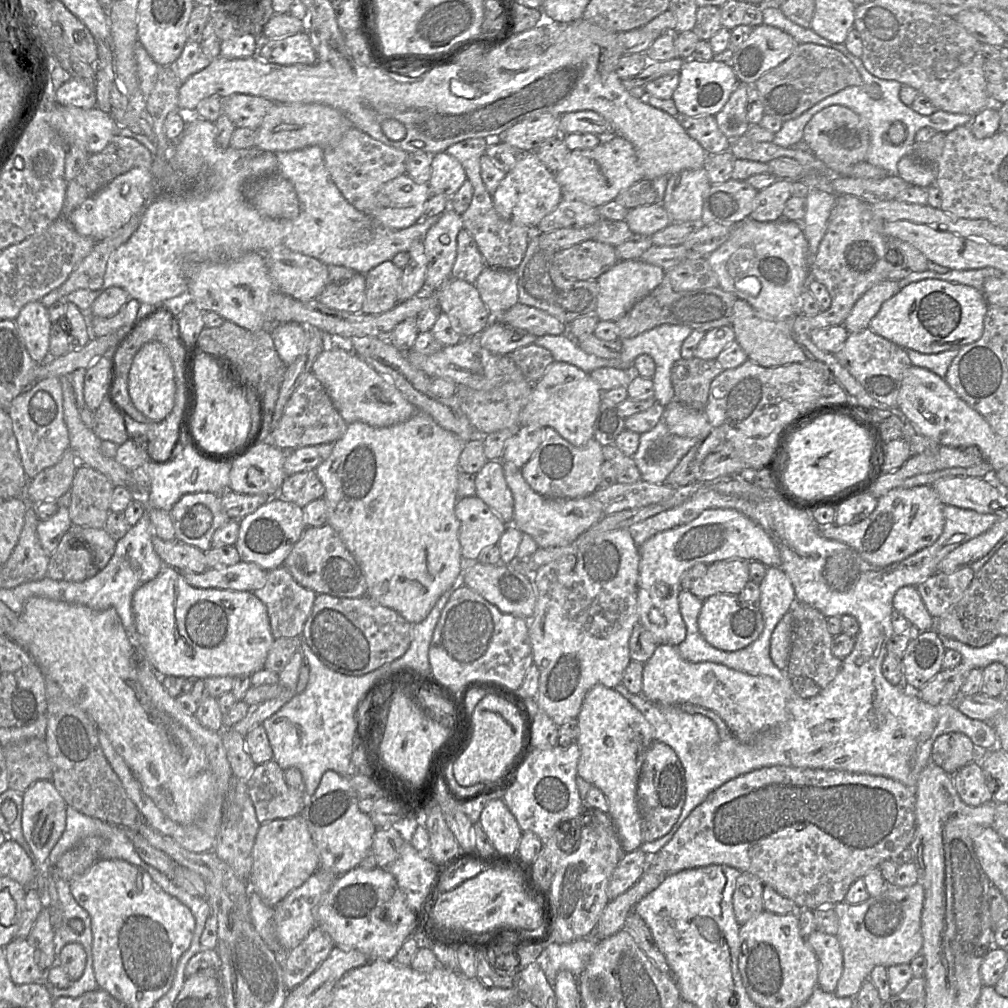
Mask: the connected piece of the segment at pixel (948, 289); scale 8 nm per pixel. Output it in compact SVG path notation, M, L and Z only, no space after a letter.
M926 279L900 289L883 303L868 328L899 347L923 354L960 349L981 338L988 303L974 287L940 279Z

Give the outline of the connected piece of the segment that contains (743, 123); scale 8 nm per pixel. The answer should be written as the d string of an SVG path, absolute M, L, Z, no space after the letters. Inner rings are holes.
M739 82L724 107L714 116L718 128L730 141L744 135L750 126L747 121L749 87Z

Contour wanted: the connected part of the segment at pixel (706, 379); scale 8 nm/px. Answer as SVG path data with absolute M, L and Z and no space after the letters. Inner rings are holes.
M680 359L671 369L675 399L694 410L703 411L707 405L712 381L724 370L716 360Z

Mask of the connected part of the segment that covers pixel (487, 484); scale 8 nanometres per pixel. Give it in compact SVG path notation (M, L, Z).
M489 460L475 475L476 496L506 524L512 524L514 498L505 480L502 461Z

